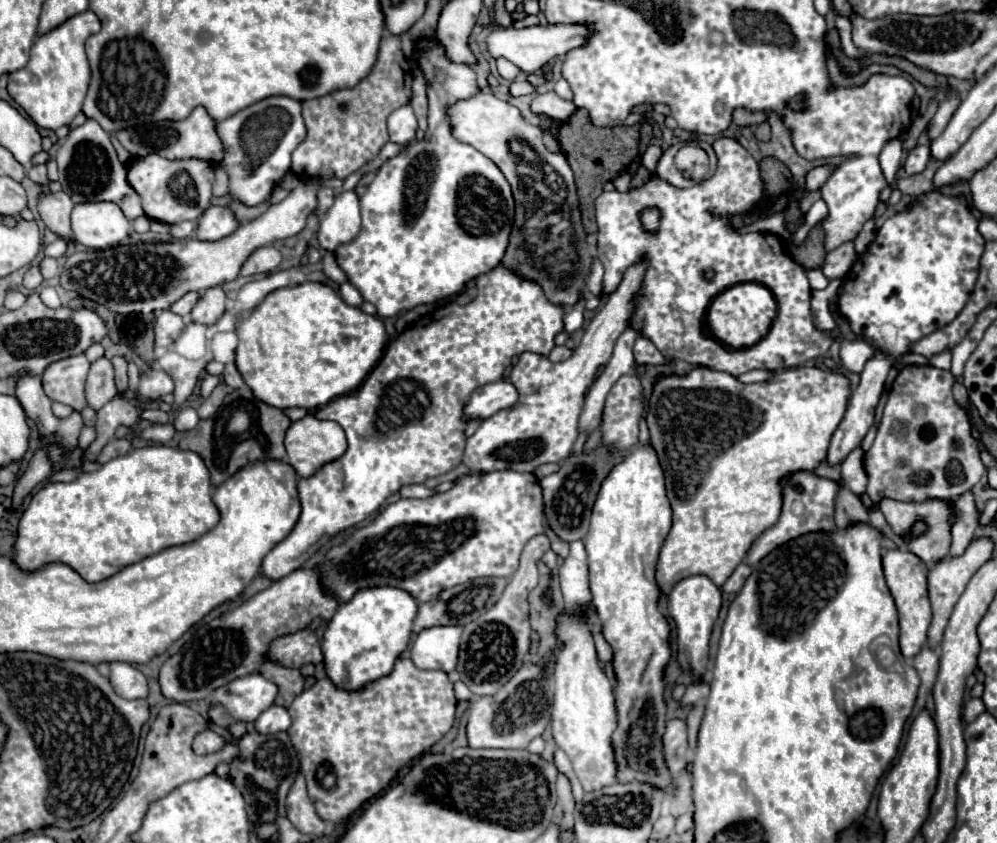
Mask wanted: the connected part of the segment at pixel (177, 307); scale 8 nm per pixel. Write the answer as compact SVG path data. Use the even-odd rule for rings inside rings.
M190 291L190 293L182 295L182 297L170 307L170 311L172 311L172 313L178 313L178 315L182 315L182 317L188 317L190 311L192 311L192 307L194 307L194 303L198 301L198 297L200 297L198 293Z

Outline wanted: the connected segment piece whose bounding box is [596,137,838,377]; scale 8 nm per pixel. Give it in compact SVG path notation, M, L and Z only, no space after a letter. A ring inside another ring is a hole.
M720 137L713 143L713 148L718 148L718 166L716 173L706 179L696 183L690 189L676 189L664 181L650 179L644 187L634 189L634 191L610 191L602 193L596 199L596 223L598 223L598 259L604 265L604 293L612 293L616 285L620 283L624 271L638 261L638 257L646 255L648 257L648 271L646 279L642 285L642 291L638 293L636 299L636 313L630 319L630 325L634 325L642 335L646 335L662 355L674 355L680 359L686 359L692 365L704 365L716 371L726 371L734 377L748 373L752 369L770 369L770 371L782 371L790 367L798 367L810 359L816 359L824 355L830 345L838 337L838 329L834 331L820 331L814 325L814 313L812 313L812 289L806 277L806 271L796 265L782 247L780 237L770 235L770 233L750 233L750 235L736 235L728 229L728 215L734 213L746 213L750 211L756 201L762 197L762 181L758 175L758 163L752 159L752 155L734 139L734 137ZM656 205L662 211L662 225L660 233L646 235L640 229L640 209L642 207L652 207ZM704 269L714 269L716 275L712 281L706 281L702 277ZM746 281L756 281L762 283L764 287L772 289L776 301L778 301L778 315L772 323L770 333L758 341L752 347L746 349L726 349L720 345L716 339L708 337L702 323L704 323L704 313L710 305L710 301L722 291L738 283Z

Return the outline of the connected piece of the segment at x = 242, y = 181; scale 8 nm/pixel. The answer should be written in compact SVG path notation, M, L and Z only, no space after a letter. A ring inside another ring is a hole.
M268 97L248 109L216 123L224 141L224 165L230 175L230 193L244 205L258 205L290 171L292 151L304 141L306 127L300 115L300 103L290 97Z

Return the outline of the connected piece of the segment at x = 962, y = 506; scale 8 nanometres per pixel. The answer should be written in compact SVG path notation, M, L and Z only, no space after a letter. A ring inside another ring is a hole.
M972 491L950 499L950 507L952 507L950 555L952 557L960 557L966 551L966 547L970 545L972 537L974 537L974 531L978 527L980 511L976 507Z

